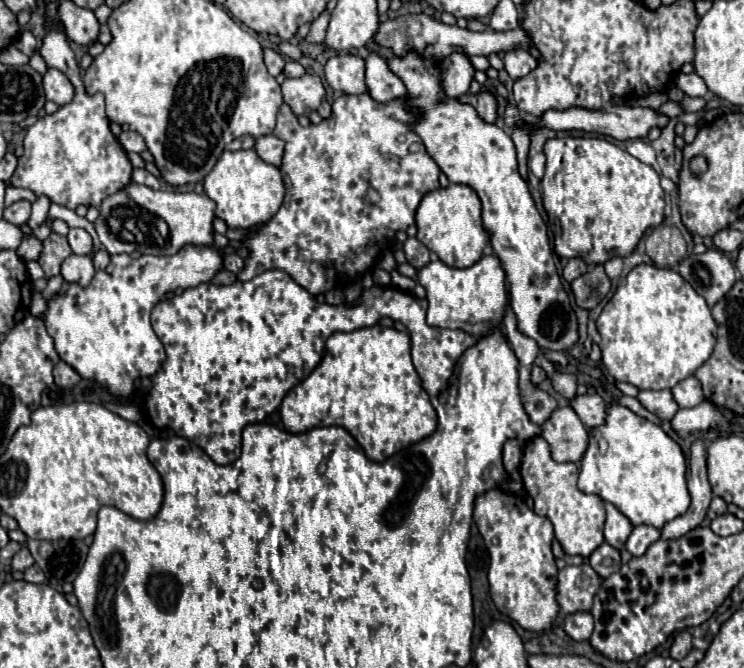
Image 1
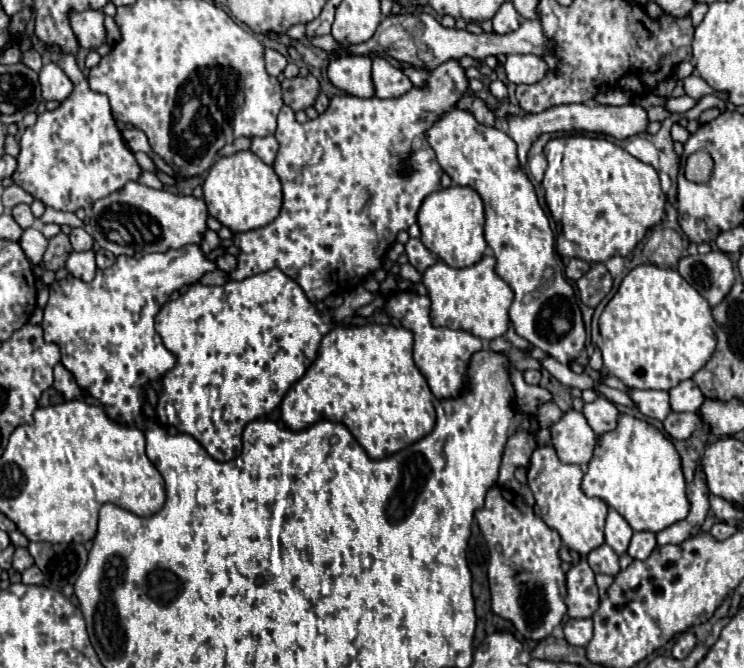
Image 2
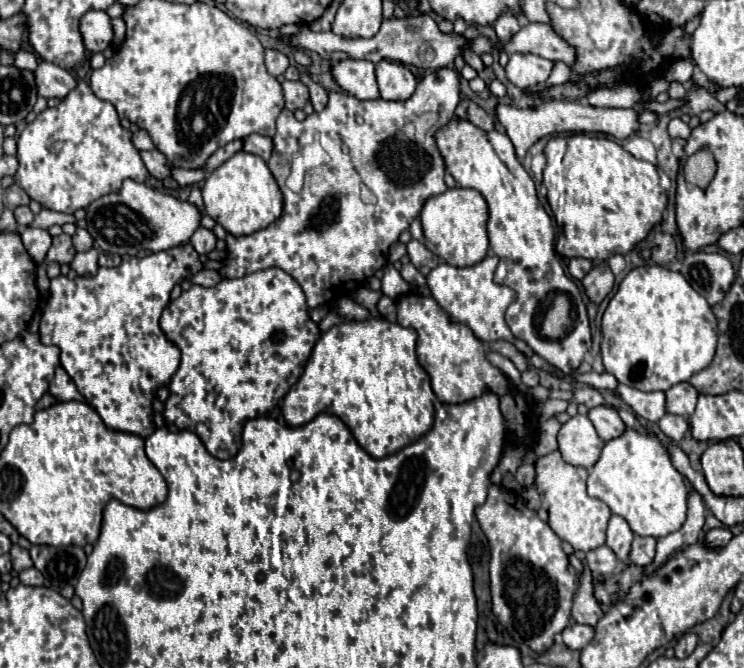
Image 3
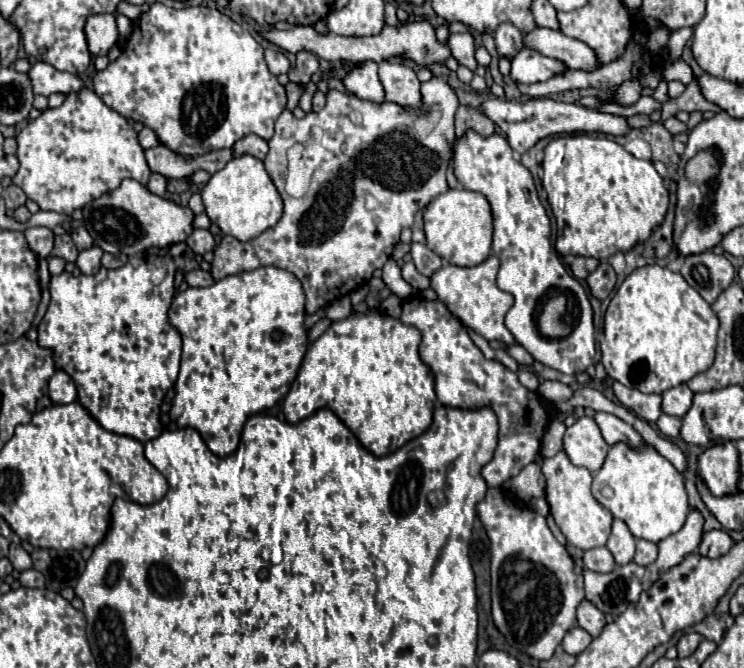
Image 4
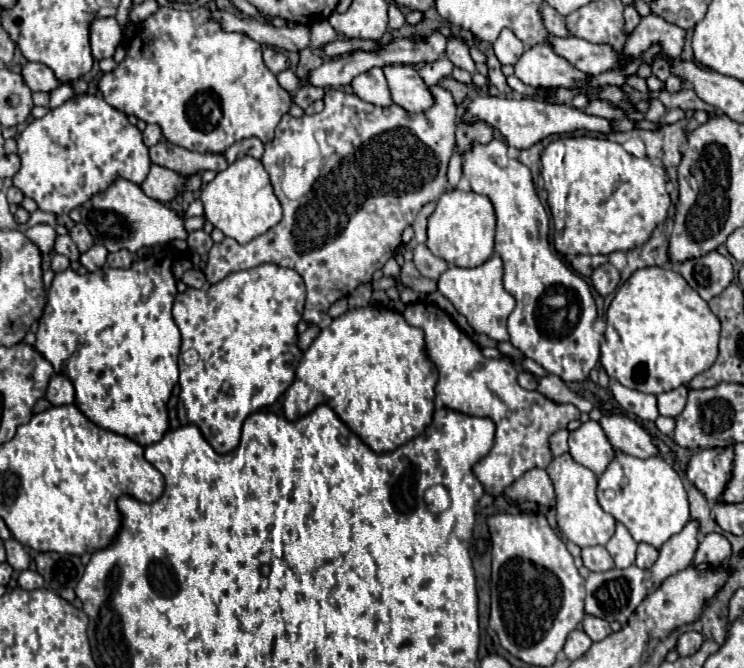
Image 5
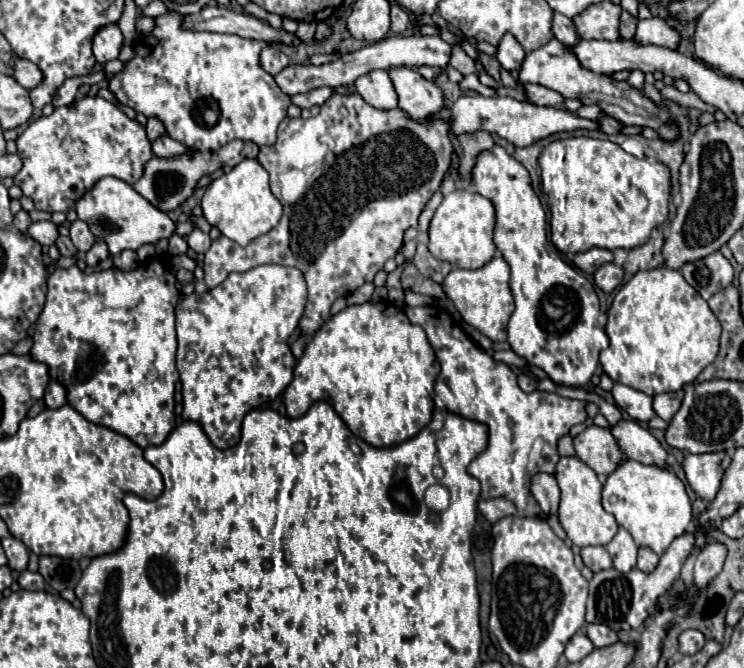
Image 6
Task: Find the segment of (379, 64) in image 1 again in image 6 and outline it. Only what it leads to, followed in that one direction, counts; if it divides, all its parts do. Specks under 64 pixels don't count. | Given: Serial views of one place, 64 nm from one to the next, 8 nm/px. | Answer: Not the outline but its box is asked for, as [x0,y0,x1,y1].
[390,68,444,118]

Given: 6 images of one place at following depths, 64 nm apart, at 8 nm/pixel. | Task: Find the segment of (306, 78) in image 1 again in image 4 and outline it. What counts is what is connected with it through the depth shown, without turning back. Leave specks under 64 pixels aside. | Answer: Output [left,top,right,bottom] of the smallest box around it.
[284,82,304,106]

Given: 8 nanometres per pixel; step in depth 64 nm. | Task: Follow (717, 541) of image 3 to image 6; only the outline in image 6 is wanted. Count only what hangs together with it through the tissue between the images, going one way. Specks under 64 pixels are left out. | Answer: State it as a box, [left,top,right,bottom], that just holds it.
[694,542,728,588]

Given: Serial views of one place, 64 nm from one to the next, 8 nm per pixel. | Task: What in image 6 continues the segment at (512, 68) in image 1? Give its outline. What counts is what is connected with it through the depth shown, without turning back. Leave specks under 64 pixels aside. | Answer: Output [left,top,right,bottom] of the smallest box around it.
[518,38,678,140]

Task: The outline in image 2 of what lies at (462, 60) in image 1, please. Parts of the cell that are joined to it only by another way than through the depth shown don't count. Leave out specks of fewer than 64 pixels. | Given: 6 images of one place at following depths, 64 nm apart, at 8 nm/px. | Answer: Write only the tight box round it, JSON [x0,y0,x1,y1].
[230,60,466,302]

